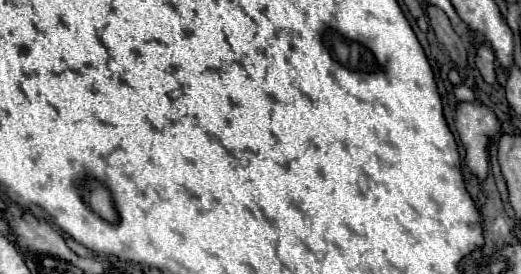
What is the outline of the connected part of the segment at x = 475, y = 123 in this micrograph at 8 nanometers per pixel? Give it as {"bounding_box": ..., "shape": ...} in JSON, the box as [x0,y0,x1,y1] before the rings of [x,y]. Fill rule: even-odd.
{"bounding_box":[455,103,499,177],"shape":[[[459,103],[455,113],[455,125],[463,145],[467,147],[467,165],[477,177],[487,177],[489,153],[487,145],[499,131],[495,113],[483,103]]]}

